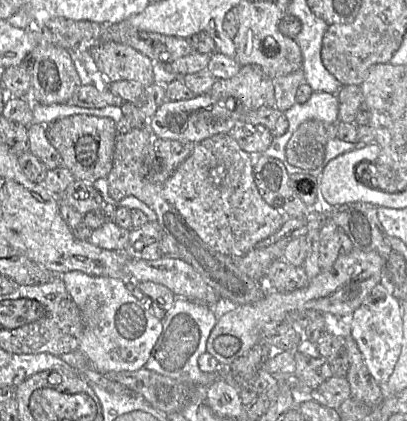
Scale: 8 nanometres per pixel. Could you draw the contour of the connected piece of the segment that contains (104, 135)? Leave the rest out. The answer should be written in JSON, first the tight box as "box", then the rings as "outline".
{"box":[45,114,117,183],"outline":[[[74,114],[58,118],[45,124],[45,135],[49,143],[57,150],[62,159],[62,166],[67,168],[76,180],[94,183],[97,179],[106,178],[113,166],[113,153],[117,136],[116,123],[108,117]]]}

